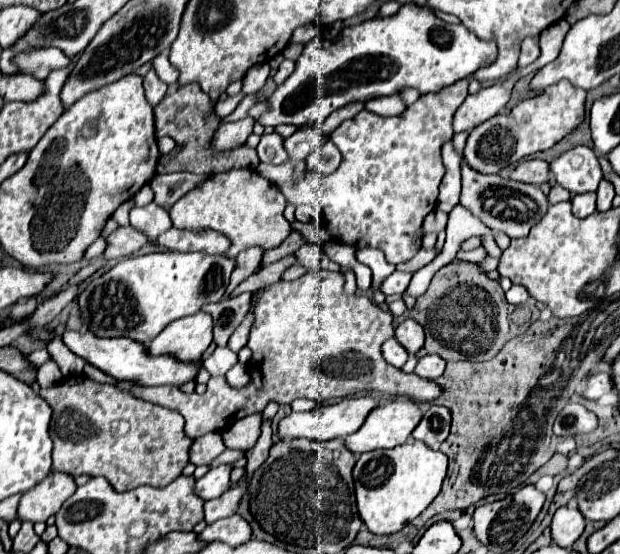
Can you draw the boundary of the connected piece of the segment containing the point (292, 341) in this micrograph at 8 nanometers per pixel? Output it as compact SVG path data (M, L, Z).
M312 269L300 279L294 281L276 281L268 287L264 287L258 295L256 307L254 307L254 323L248 337L248 347L252 349L252 361L248 365L248 373L252 377L252 383L244 389L232 389L224 377L212 377L208 381L208 389L204 395L198 393L184 393L180 389L172 389L170 385L164 387L140 387L132 381L118 381L116 387L120 391L128 391L134 397L140 397L144 401L152 401L158 405L164 405L168 409L178 409L182 417L186 419L186 435L196 439L212 429L228 429L234 421L242 419L244 415L264 411L268 401L278 401L280 405L292 403L298 397L308 397L316 403L322 403L330 397L348 397L358 391L380 391L392 397L404 397L412 399L416 403L432 403L442 395L442 387L430 379L422 379L414 373L404 373L402 369L396 369L394 365L386 363L382 357L382 343L394 335L392 325L392 313L380 309L372 303L372 299L364 295L346 295L344 293L344 275L324 269Z

